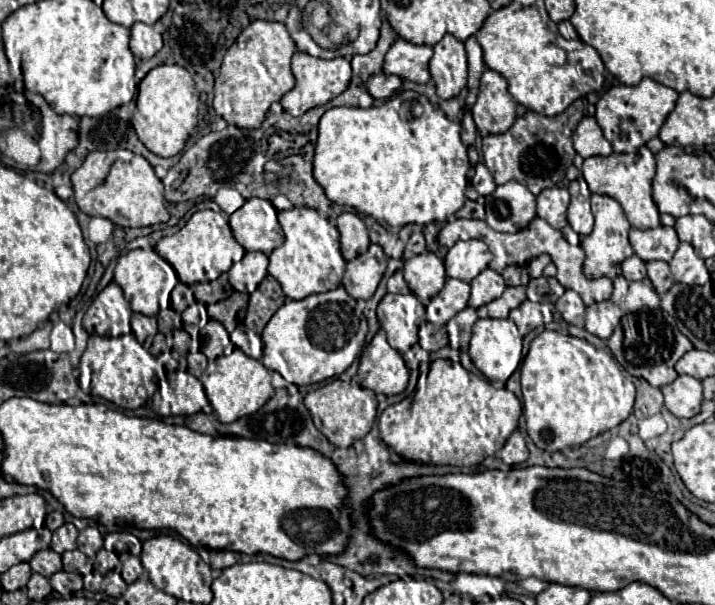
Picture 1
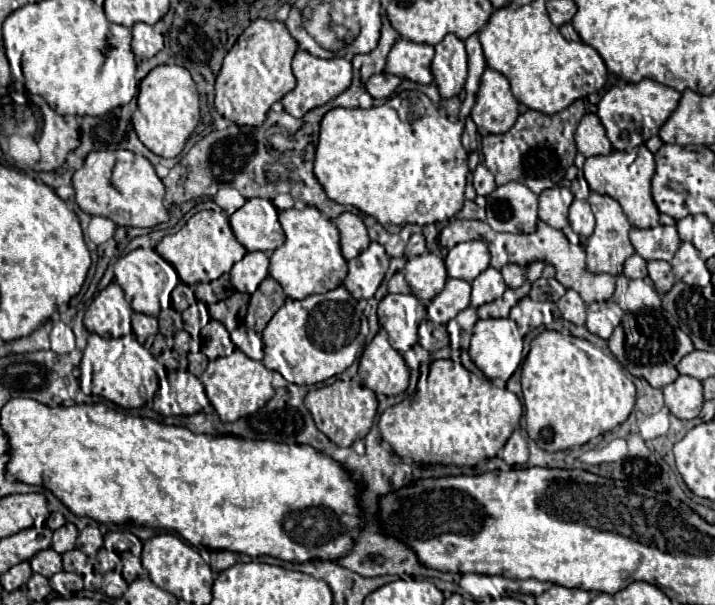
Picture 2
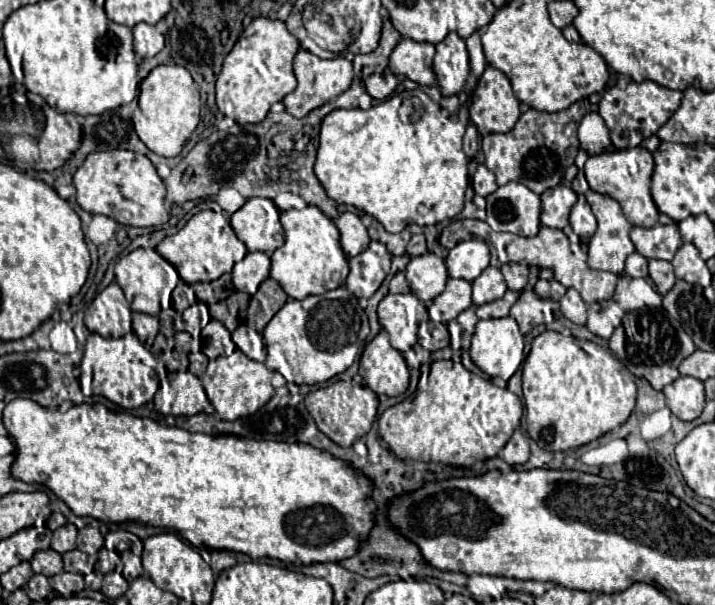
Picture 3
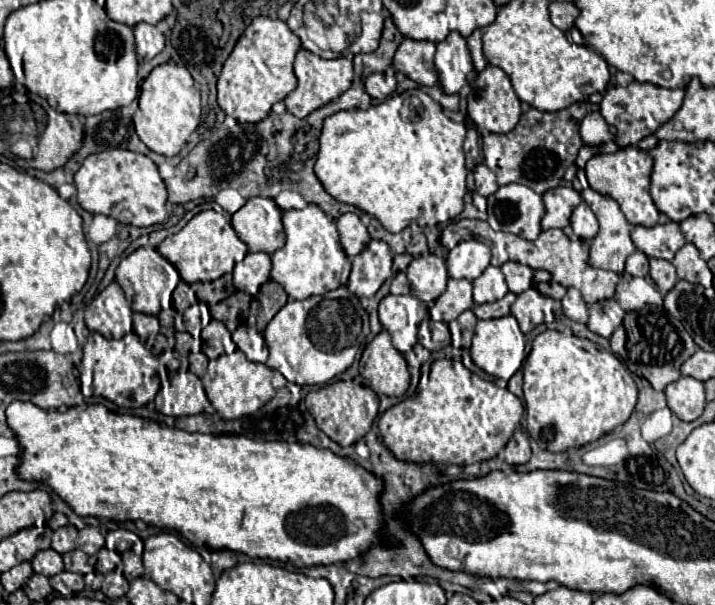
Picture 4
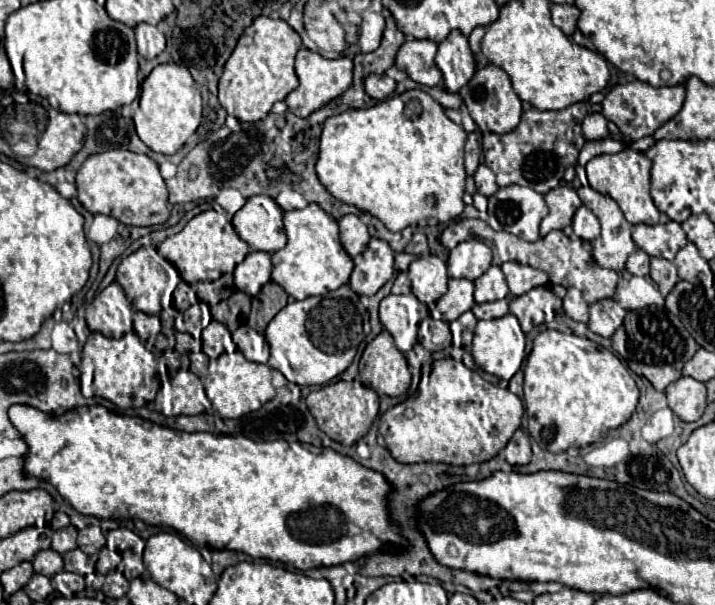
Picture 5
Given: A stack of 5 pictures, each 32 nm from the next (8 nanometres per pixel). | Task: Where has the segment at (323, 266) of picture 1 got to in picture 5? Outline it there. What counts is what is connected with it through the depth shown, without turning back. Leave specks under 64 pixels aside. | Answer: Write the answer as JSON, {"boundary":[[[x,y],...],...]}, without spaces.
{"boundary":[[[318,204],[284,212],[284,230],[288,244],[272,254],[272,280],[280,284],[288,296],[294,300],[306,300],[310,296],[320,296],[348,284],[352,274],[352,258],[340,244],[338,222]]]}

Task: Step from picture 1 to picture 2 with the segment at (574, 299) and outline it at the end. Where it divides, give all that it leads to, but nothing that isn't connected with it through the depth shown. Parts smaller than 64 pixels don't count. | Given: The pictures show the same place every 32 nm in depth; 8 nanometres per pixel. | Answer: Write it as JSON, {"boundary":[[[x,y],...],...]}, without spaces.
{"boundary":[[[568,290],[556,304],[558,304],[558,310],[562,312],[562,316],[568,322],[572,322],[576,326],[584,326],[584,322],[586,322],[586,304],[584,304],[584,300],[580,298],[580,294],[576,290]]]}

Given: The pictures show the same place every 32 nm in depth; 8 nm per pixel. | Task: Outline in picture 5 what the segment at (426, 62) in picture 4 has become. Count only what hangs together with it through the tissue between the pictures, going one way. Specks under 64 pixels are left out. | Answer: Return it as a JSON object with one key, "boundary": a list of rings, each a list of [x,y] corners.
{"boundary":[[[406,40],[396,54],[396,66],[406,70],[406,74],[422,86],[438,86],[442,72],[438,70],[436,58],[438,44],[432,40]]]}

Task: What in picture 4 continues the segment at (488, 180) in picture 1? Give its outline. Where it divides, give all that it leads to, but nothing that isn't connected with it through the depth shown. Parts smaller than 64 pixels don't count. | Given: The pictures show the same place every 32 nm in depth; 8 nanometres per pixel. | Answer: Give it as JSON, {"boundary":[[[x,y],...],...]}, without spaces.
{"boundary":[[[478,164],[478,166],[476,166],[474,178],[476,178],[476,192],[478,192],[478,194],[490,196],[490,194],[494,194],[494,192],[498,190],[496,176],[494,176],[494,172],[492,172],[486,164]]]}

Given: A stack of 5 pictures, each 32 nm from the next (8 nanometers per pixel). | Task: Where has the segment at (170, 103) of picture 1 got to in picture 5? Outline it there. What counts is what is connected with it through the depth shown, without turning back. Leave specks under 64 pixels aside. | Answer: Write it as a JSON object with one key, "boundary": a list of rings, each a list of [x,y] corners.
{"boundary":[[[160,64],[141,85],[139,108],[133,121],[139,138],[154,152],[176,154],[196,132],[202,120],[202,98],[194,78],[184,66]]]}

